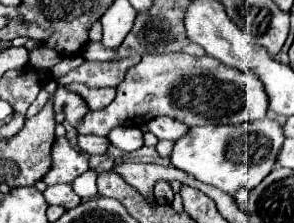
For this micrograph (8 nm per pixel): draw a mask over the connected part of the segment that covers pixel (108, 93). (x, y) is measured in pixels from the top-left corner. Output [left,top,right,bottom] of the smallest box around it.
[63,83,115,110]

